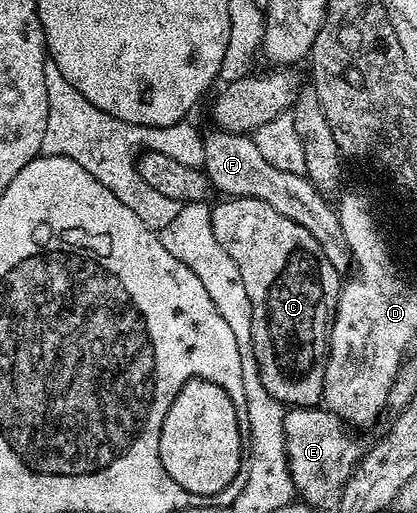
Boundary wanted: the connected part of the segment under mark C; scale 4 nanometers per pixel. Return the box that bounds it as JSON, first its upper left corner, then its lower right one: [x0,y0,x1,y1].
[212,197,342,407]

